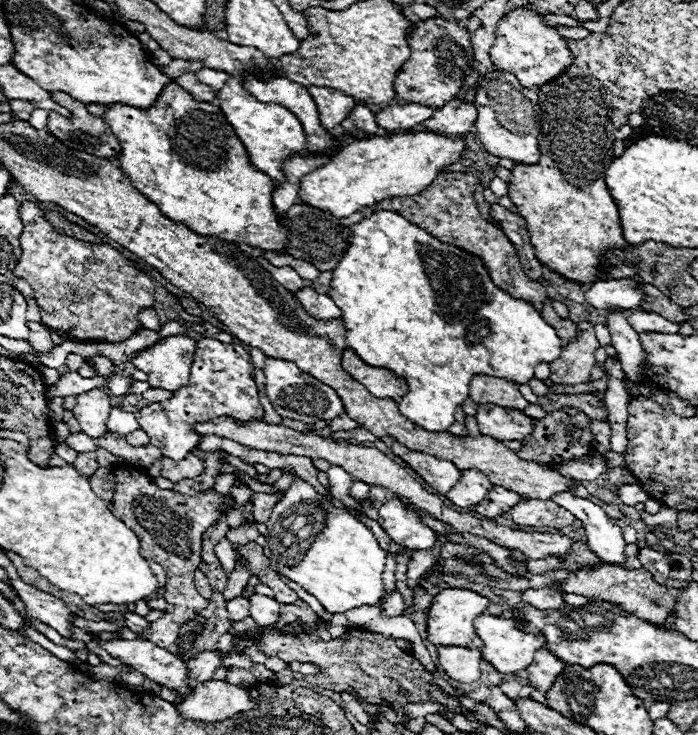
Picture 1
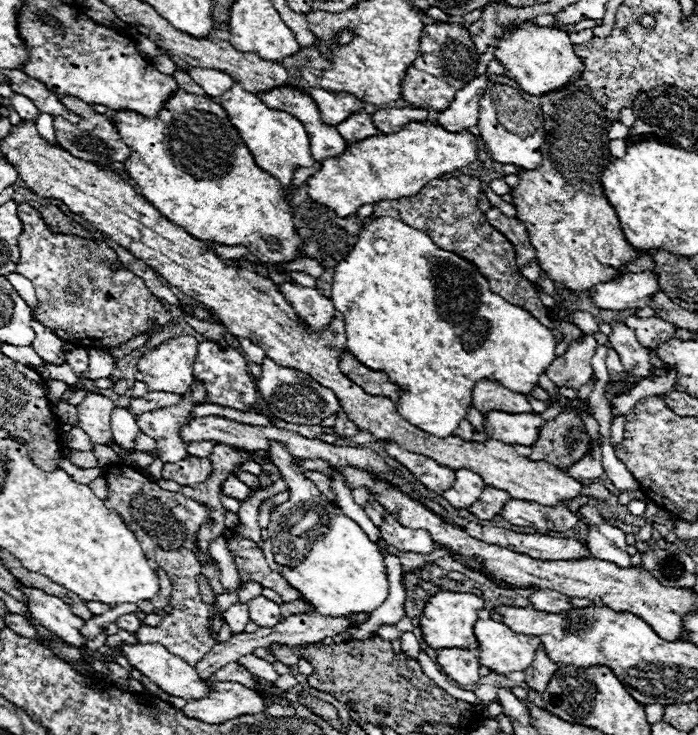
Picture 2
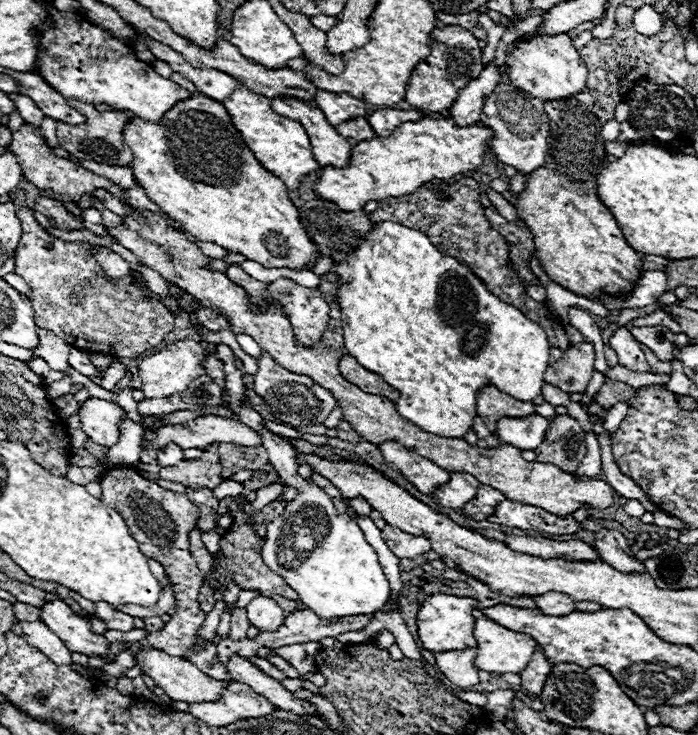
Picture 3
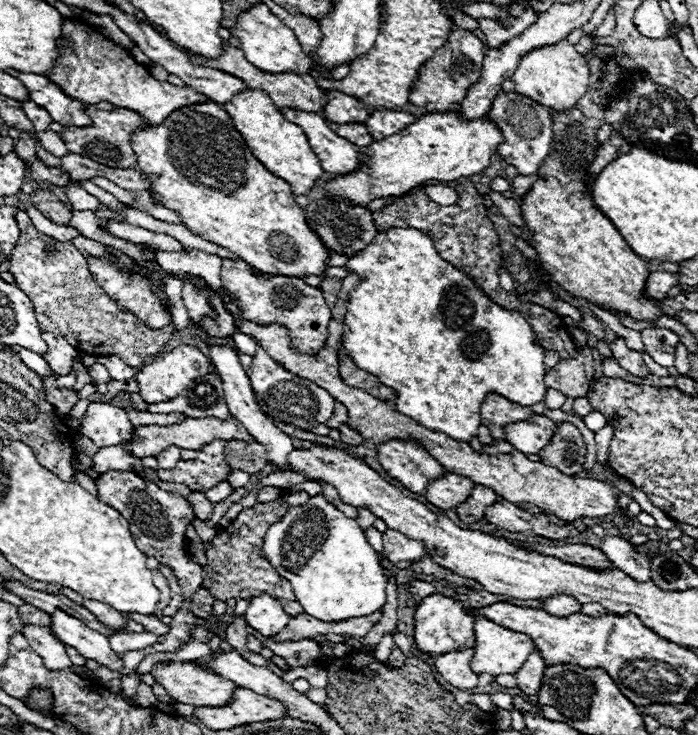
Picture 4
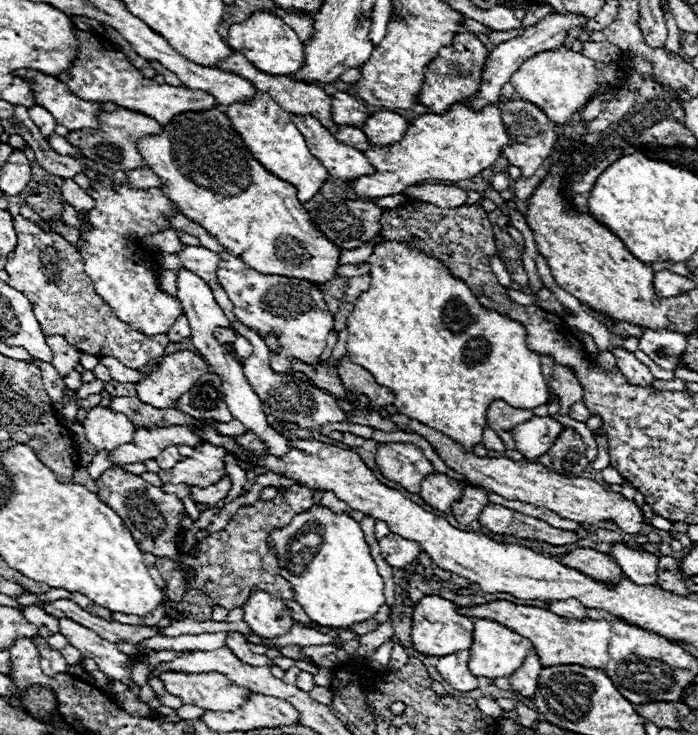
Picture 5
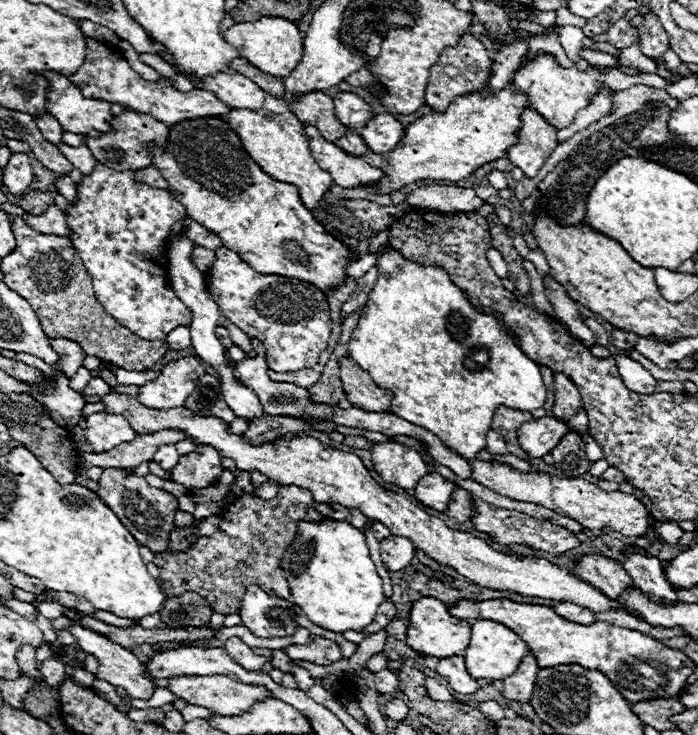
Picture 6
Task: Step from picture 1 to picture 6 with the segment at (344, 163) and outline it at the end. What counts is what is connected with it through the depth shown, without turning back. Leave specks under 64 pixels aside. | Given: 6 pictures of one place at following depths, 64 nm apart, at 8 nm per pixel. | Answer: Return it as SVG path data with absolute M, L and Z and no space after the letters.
M510 82L502 92L482 90L456 98L446 112L430 112L406 128L402 142L390 154L376 154L368 150L368 163L384 170L386 178L376 184L380 192L400 190L416 180L464 180L478 166L504 158L508 148L518 144L520 114L530 106L524 92L518 92Z

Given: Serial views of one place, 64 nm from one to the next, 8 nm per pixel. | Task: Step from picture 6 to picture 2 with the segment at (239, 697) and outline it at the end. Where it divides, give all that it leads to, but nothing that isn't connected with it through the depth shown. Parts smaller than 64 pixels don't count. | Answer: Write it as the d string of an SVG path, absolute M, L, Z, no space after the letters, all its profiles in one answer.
M124 644L122 646L122 656L128 658L128 662L140 670L144 676L148 676L154 684L158 684L164 692L176 698L204 698L210 692L210 680L202 680L196 672L194 666L184 662L182 658L170 654L164 646L154 646L154 644Z

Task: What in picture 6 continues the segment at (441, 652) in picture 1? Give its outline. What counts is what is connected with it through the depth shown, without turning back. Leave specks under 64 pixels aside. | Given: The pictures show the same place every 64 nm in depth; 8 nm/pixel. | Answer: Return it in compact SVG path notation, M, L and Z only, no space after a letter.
M450 656L450 658L442 658L438 662L436 672L440 676L446 678L446 682L452 686L452 690L460 692L460 694L474 694L478 690L478 682L474 678L470 678L466 664L464 664L464 656Z

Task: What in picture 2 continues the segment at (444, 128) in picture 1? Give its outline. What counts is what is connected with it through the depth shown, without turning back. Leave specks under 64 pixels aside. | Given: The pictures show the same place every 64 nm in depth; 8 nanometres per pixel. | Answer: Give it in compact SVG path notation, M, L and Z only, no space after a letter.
M480 74L478 78L470 80L462 90L458 90L454 102L438 114L436 122L446 126L450 132L474 128L480 114L478 100L484 94L486 84L488 84L488 74Z

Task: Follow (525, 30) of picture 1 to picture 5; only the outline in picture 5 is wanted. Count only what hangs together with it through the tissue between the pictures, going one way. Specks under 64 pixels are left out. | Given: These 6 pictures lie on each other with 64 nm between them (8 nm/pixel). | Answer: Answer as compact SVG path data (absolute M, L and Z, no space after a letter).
M564 46L560 50L550 50L532 56L526 60L518 72L510 78L510 84L514 86L518 98L526 98L528 102L534 102L554 124L566 124L572 114L582 108L592 94L598 88L621 89L628 84L628 74L614 62L594 62L586 56L580 56L578 52L566 50Z

